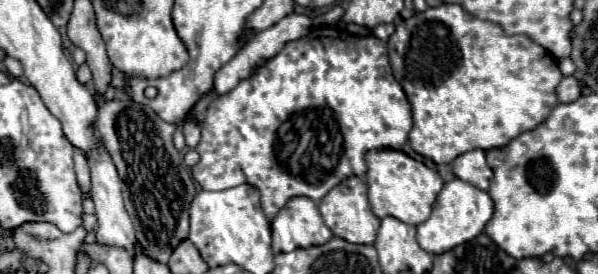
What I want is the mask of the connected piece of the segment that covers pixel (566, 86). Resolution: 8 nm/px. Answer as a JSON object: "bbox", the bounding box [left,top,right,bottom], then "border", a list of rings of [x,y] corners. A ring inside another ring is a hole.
{"bbox":[557,77,581,103],"border":[[[563,77],[563,81],[557,87],[557,97],[559,103],[573,103],[577,101],[577,97],[581,97],[581,89],[575,77]]]}

